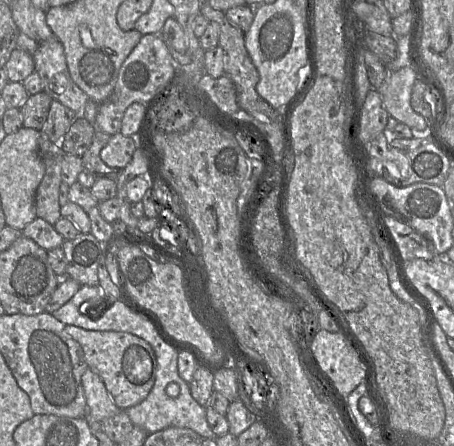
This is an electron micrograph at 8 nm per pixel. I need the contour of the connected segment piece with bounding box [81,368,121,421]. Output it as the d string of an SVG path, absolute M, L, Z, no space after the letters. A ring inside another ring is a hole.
M86 369L81 377L88 420L102 421L119 413L121 409L112 401L101 378L91 369Z

